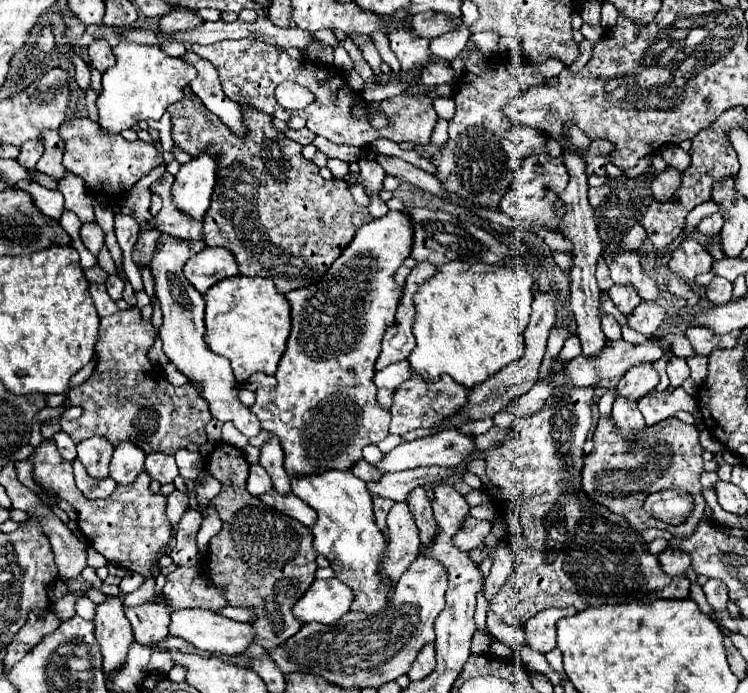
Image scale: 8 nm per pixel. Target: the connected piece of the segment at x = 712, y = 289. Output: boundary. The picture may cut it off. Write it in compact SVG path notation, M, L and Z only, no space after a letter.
M716 277L708 289L706 289L706 297L712 301L712 303L724 303L724 301L730 301L732 299L732 283L728 279L722 279L722 277Z

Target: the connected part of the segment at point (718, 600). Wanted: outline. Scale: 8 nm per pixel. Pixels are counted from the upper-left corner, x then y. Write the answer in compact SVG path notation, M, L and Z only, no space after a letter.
M708 579L708 583L702 587L706 597L708 597L708 603L716 609L716 611L726 611L726 605L728 605L728 591L726 591L726 585L720 583L718 579Z

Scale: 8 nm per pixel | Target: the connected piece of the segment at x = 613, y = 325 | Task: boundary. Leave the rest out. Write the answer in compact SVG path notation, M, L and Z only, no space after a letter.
M600 313L600 317L602 317L602 331L604 331L606 339L608 339L608 341L622 339L622 331L620 331L618 321L616 321L612 315L604 315L604 313Z

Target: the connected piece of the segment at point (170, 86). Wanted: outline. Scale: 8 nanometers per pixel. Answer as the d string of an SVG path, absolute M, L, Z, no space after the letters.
M120 43L114 47L116 65L102 73L102 91L96 99L98 123L104 133L120 133L140 121L160 119L164 111L184 97L182 89L196 77L196 69L176 57L168 57L158 45Z

